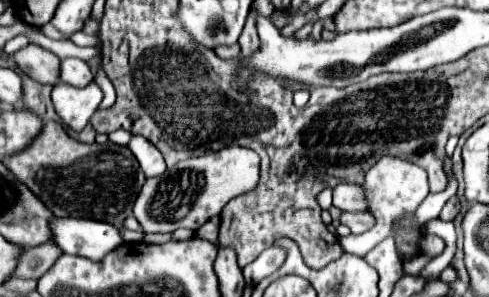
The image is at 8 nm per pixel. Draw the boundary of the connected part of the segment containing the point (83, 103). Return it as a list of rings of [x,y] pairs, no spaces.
[[[58,83],[52,89],[54,109],[62,119],[62,123],[68,125],[72,131],[82,131],[88,125],[90,115],[98,109],[100,101],[102,101],[102,91],[98,89],[96,83],[90,83],[84,89]]]

